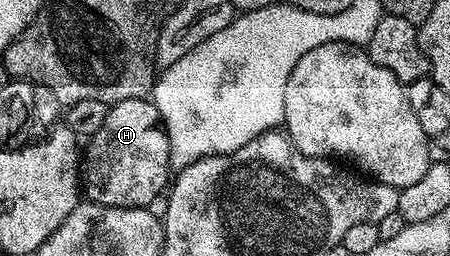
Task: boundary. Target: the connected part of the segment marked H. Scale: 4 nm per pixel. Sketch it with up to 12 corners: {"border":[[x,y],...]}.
{"border":[[153,100],[113,102],[85,142],[80,189],[150,207],[171,177]]}

